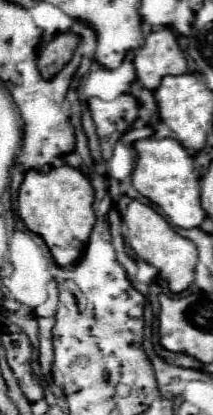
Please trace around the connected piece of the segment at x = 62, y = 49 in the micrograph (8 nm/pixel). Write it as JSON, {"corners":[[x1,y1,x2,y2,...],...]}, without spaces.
{"corners":[[72,32,56,34,46,44,46,48,42,50,42,54,38,56,40,74,46,80,52,80,72,60,72,54,74,54,76,46,78,46,78,36,74,36]]}

